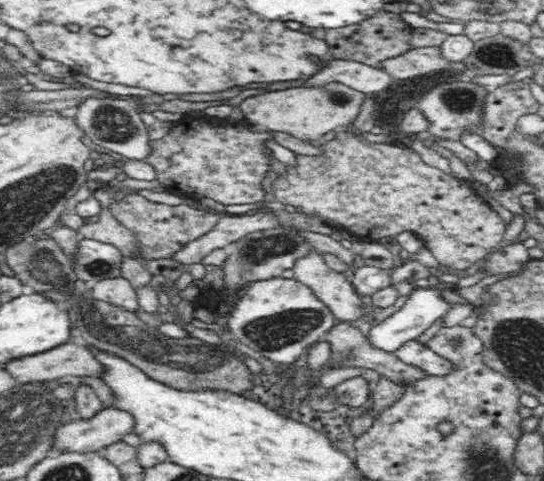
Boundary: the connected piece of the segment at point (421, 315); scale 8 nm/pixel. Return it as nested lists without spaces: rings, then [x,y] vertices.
[[[416,288],[400,311],[388,317],[386,321],[382,321],[382,323],[376,325],[376,327],[366,328],[368,342],[370,342],[372,346],[387,352],[396,351],[396,349],[402,347],[407,341],[418,339],[434,322],[438,319],[443,319],[451,307],[452,306],[442,298],[438,290]]]

